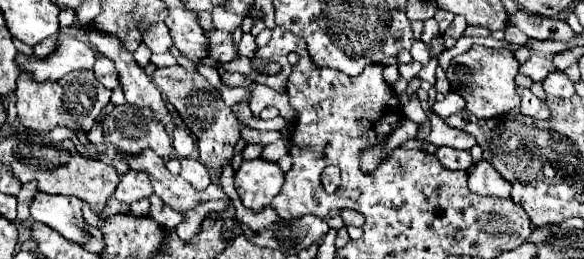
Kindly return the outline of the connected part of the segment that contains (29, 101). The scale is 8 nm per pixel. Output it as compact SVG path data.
M78 71L68 73L62 77L62 81L46 81L46 83L34 83L26 73L20 73L18 87L16 87L16 111L18 121L28 131L52 131L54 127L68 127L72 131L82 129L88 133L92 125L96 123L102 109L110 103L110 91L104 85L98 85L98 79L92 77L90 71Z

